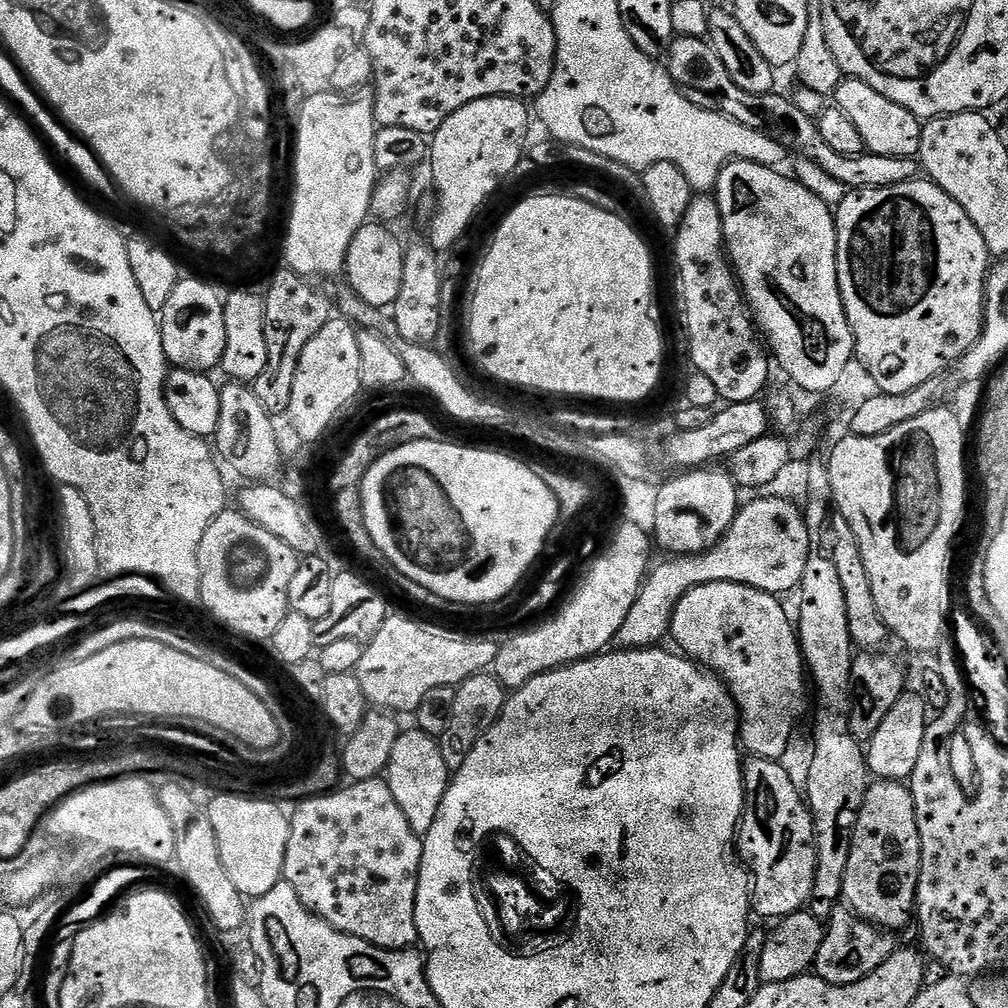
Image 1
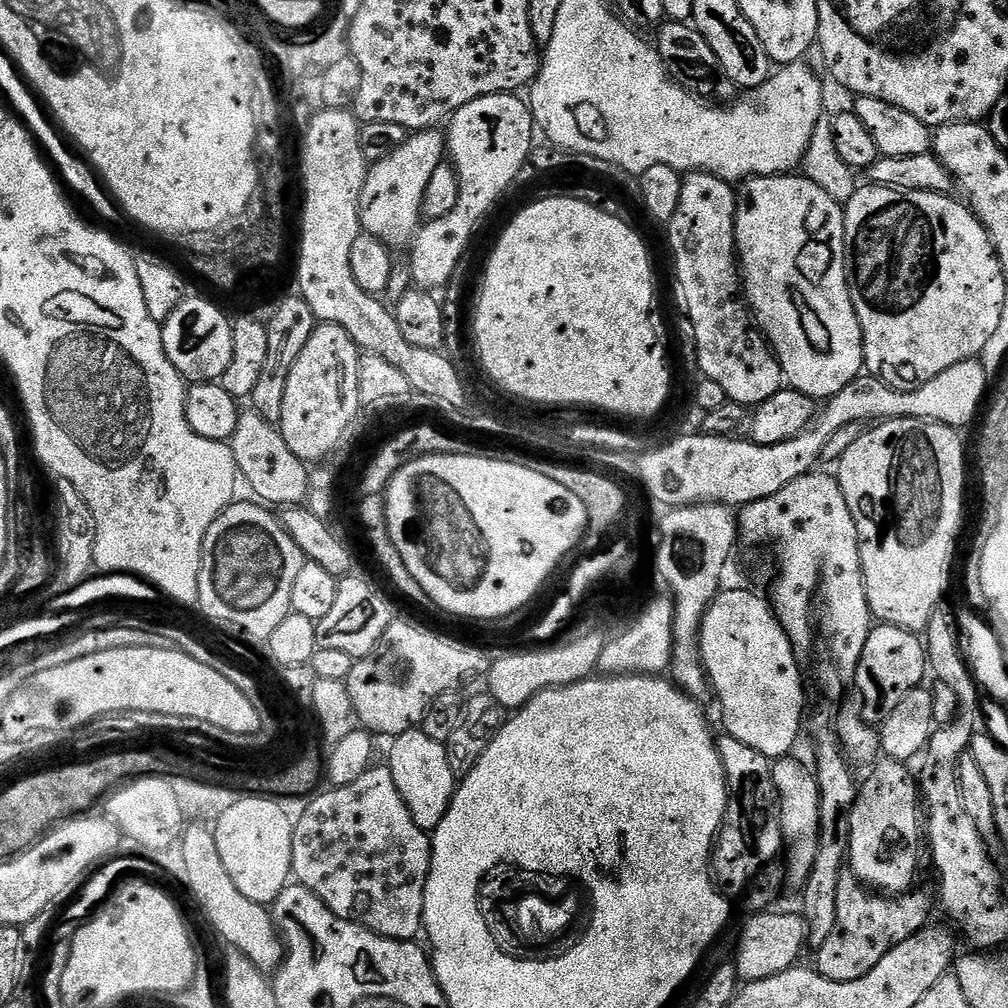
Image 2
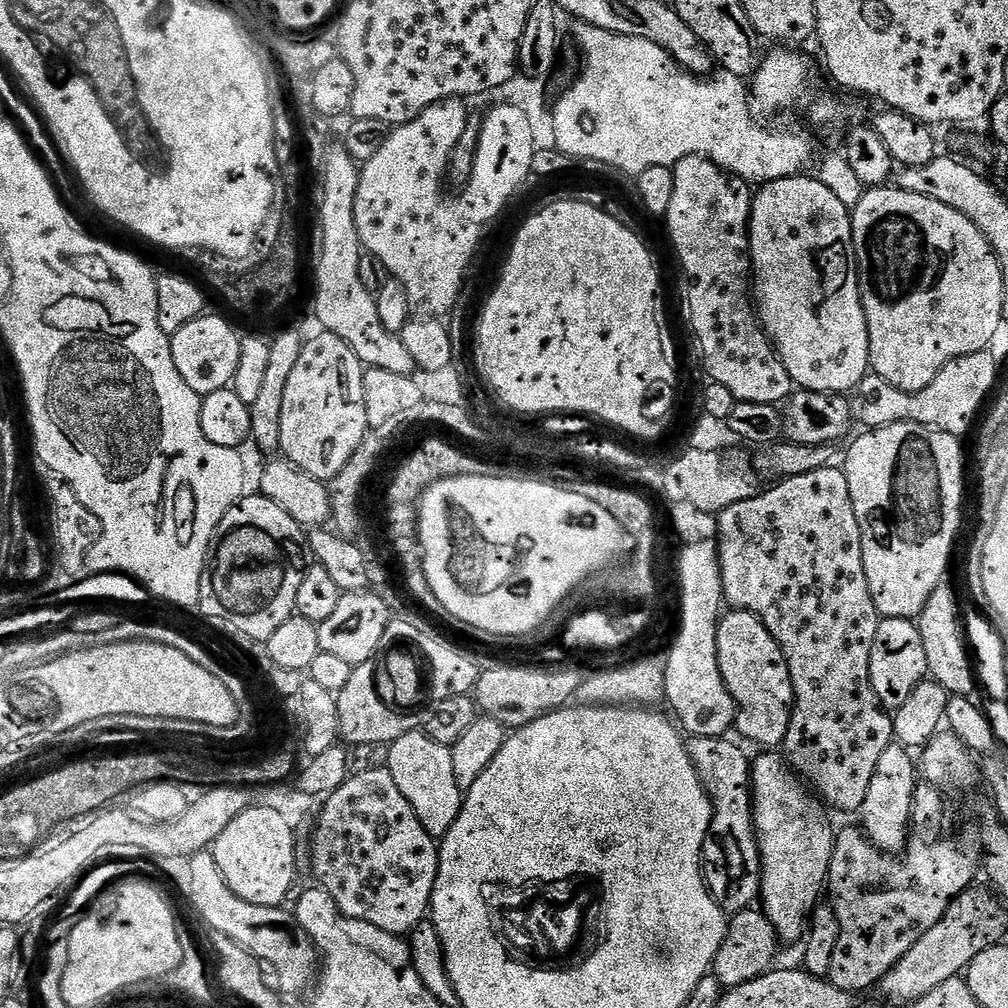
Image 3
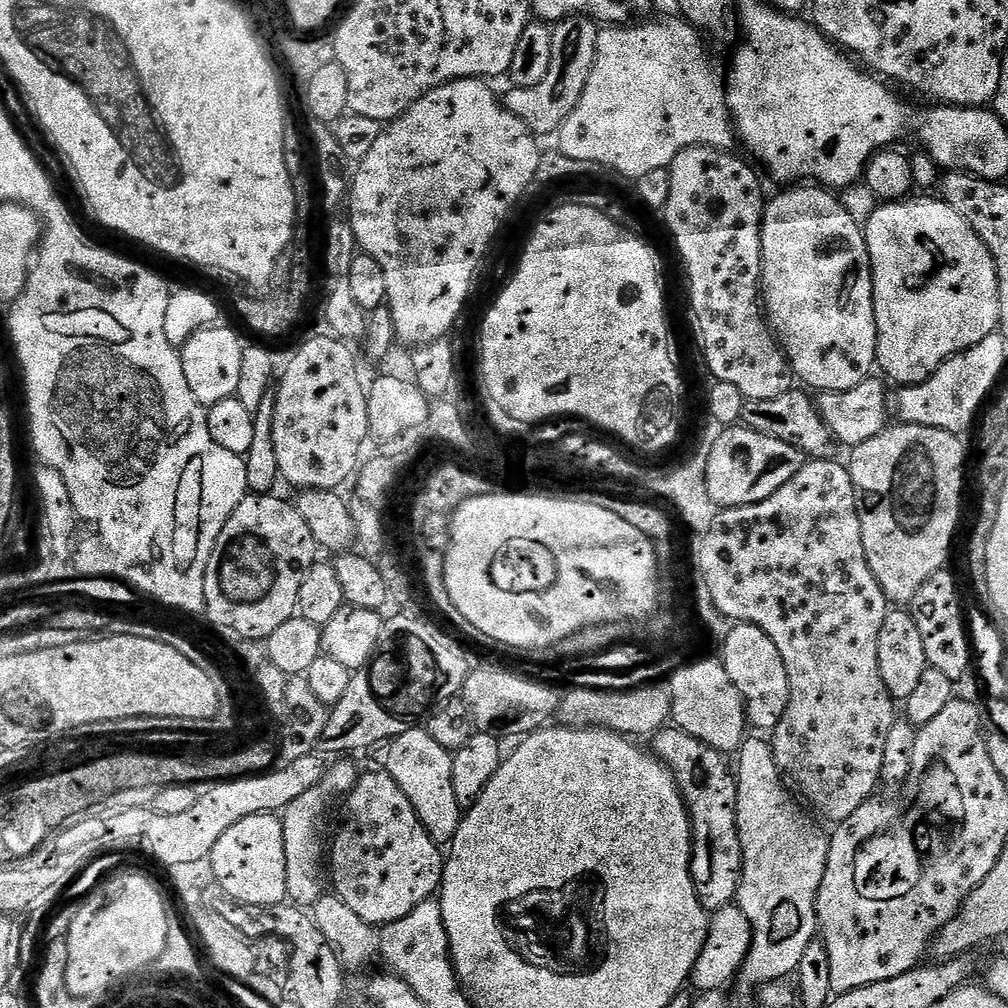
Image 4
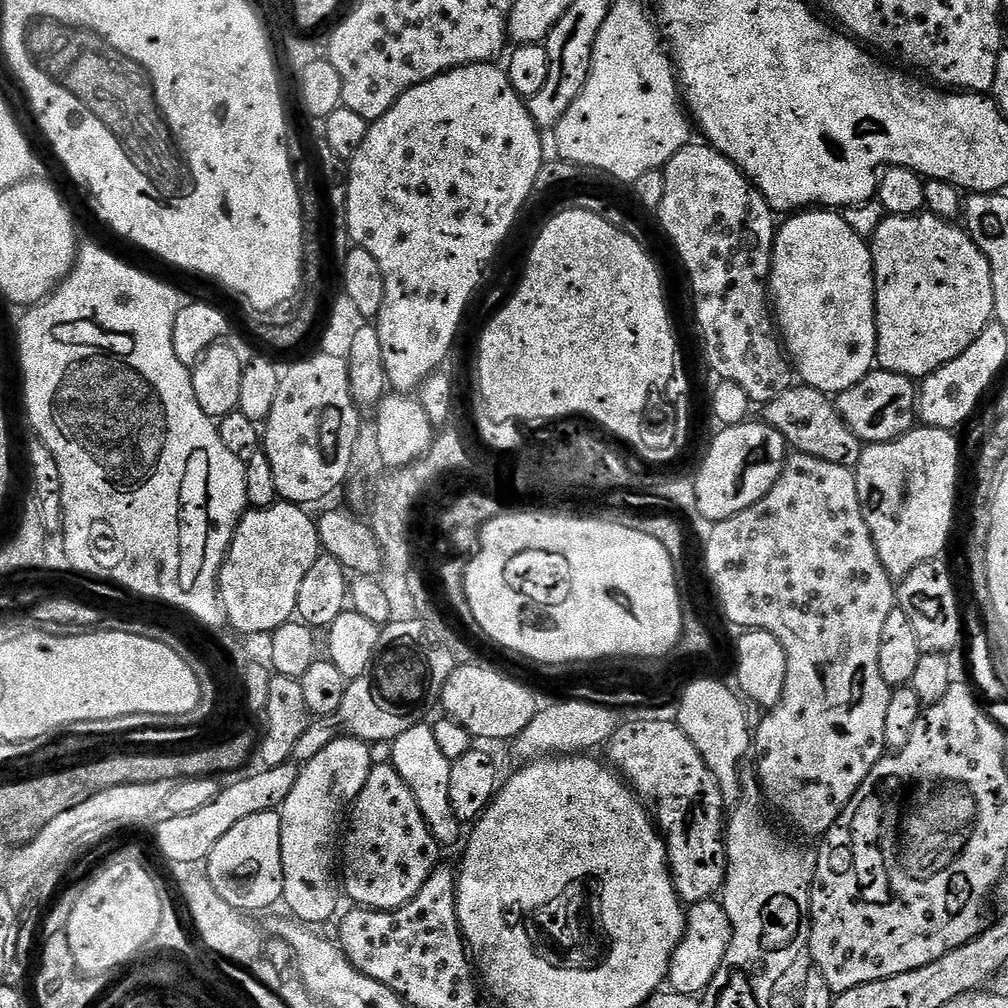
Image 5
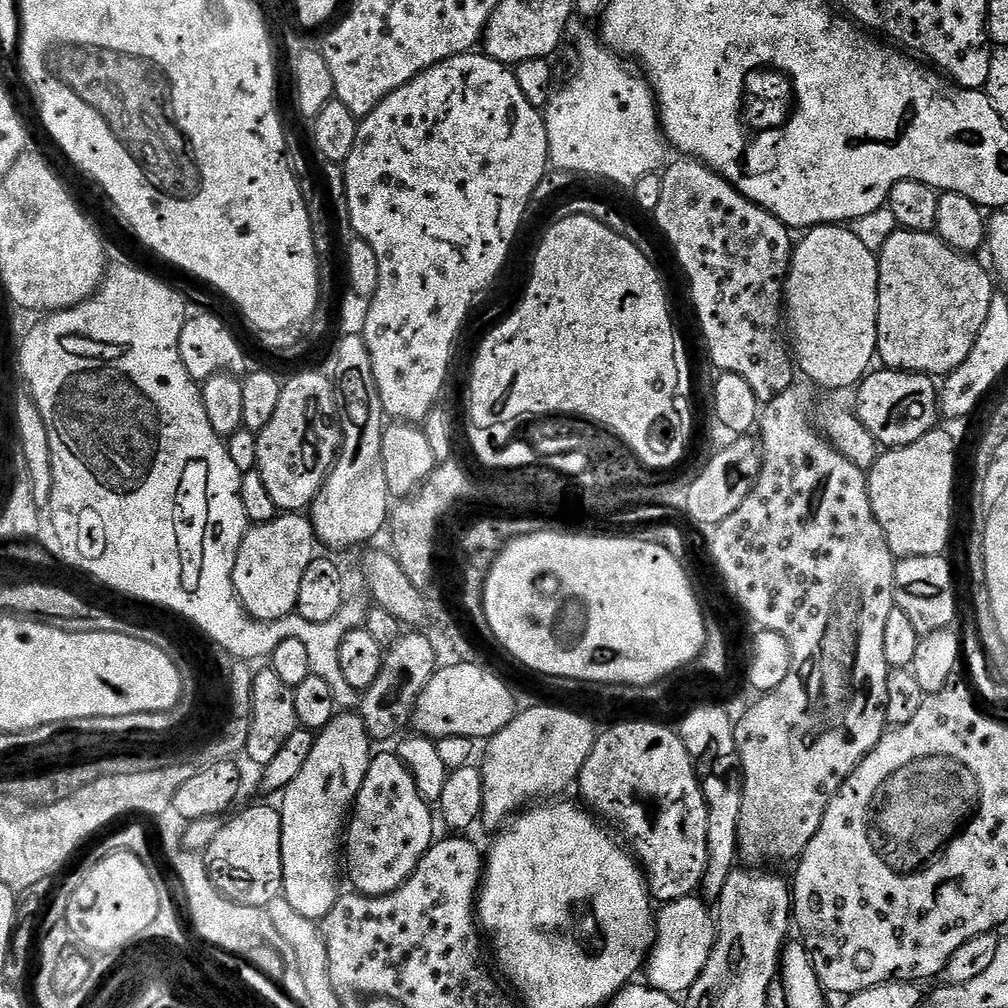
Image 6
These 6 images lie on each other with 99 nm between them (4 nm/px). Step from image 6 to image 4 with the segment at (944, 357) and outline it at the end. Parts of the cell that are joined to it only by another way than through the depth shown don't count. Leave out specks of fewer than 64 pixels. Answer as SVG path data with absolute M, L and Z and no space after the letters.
M920 194L917 200L881 203L862 226L872 267L876 362L879 371L884 371L883 375L896 386L928 380L948 359L978 346L982 338L993 335L1000 326L998 274L990 250L974 234L970 222L954 211L954 206L933 196Z

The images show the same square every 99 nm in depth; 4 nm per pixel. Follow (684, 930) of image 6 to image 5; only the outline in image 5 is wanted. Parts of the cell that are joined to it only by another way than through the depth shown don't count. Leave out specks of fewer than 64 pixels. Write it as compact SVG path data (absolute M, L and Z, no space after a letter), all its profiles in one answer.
M713 898L691 905L686 912L684 938L671 962L667 983L671 991L687 996L699 997L710 986L714 974L718 974L718 966L722 966L722 958L726 958L726 950L730 946L732 927L723 903Z

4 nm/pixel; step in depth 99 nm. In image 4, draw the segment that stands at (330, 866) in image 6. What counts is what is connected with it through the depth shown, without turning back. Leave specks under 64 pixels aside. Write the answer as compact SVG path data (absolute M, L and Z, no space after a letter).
M340 758L337 764L329 763L324 770L322 782L318 782L318 786L314 786L312 790L306 790L306 794L302 794L302 798L290 802L290 806L285 808L282 813L284 822L284 845L286 846L286 886L288 887L287 899L296 906L311 906L319 902L321 896L326 892L326 848L316 841L316 831L320 828L320 819L324 816L324 811L341 798L347 797L355 786L358 779L358 771L351 764L351 759Z

